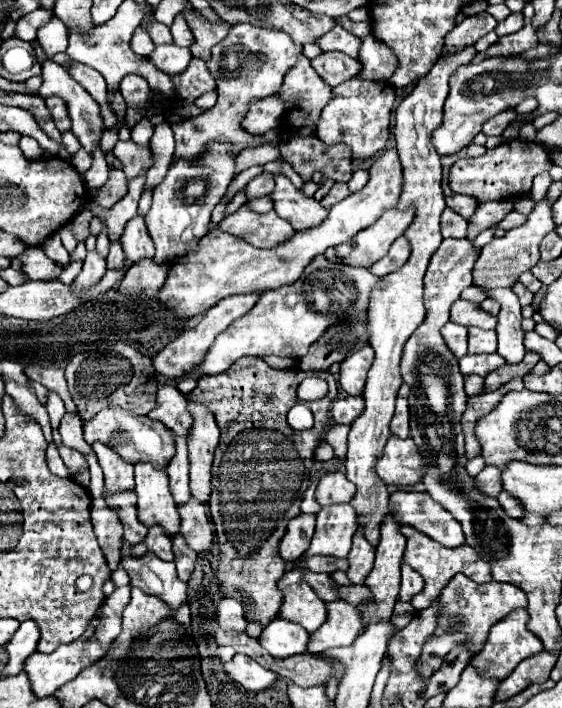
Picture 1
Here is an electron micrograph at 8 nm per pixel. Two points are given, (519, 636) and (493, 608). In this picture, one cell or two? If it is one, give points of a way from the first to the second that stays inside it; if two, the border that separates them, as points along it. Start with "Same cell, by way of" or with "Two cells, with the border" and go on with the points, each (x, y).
Two cells, with the border (475, 654), (479, 653), (484, 648), (490, 629), (496, 623), (502, 621), (502, 619), (504, 619), (504, 617), (507, 617), (510, 613), (526, 608)

